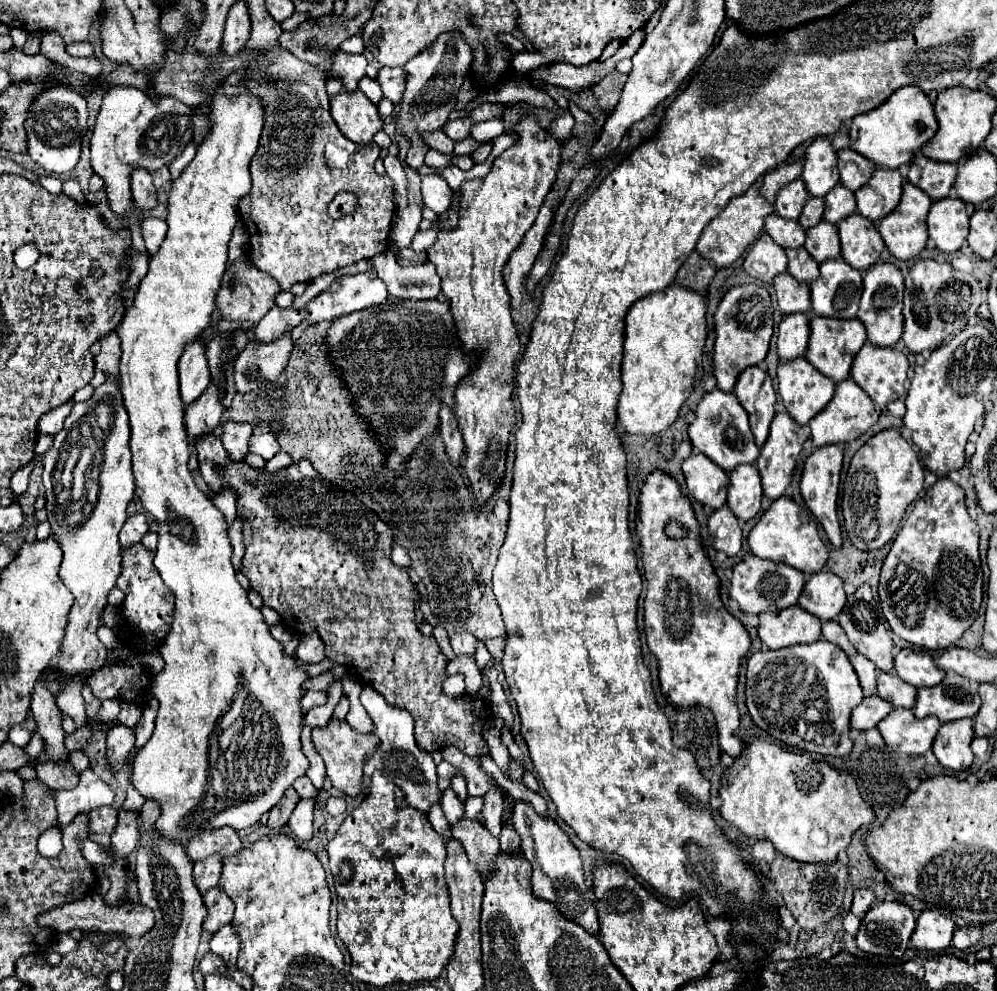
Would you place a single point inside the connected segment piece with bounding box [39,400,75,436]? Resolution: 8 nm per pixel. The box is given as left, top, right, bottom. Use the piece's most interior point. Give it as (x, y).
(50, 423)

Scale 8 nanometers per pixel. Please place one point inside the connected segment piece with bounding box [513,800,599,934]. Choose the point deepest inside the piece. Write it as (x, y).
(558, 877)

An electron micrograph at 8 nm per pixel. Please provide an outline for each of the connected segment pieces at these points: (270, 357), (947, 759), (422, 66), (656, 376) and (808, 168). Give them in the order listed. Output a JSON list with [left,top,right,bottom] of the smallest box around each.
[[233,332,291,394],[933,718,975,772],[397,32,471,168],[617,284,707,434],[801,138,839,196]]

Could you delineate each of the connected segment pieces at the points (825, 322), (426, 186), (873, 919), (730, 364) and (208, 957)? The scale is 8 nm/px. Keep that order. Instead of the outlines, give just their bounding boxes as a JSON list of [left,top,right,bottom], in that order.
[[805,316,867,384],[421,174,453,216],[857,902,915,958],[713,284,773,392],[199,952,227,974]]

